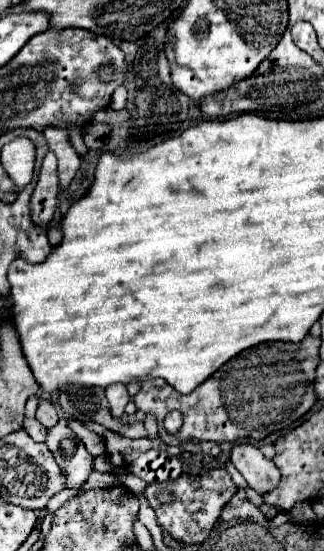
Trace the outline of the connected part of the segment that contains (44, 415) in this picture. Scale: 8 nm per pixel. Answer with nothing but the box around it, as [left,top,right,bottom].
[36,399,55,429]

